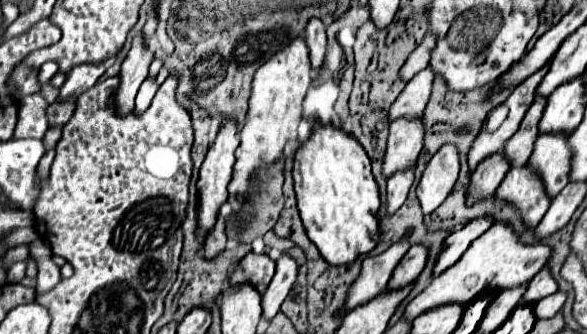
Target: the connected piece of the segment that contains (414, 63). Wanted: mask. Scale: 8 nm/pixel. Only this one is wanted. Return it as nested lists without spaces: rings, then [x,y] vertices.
[[[434,35],[424,37],[424,41],[418,45],[418,49],[414,49],[414,53],[410,53],[406,63],[402,65],[402,69],[400,69],[402,81],[410,81],[414,75],[418,75],[422,69],[428,67],[432,47],[434,47]]]

